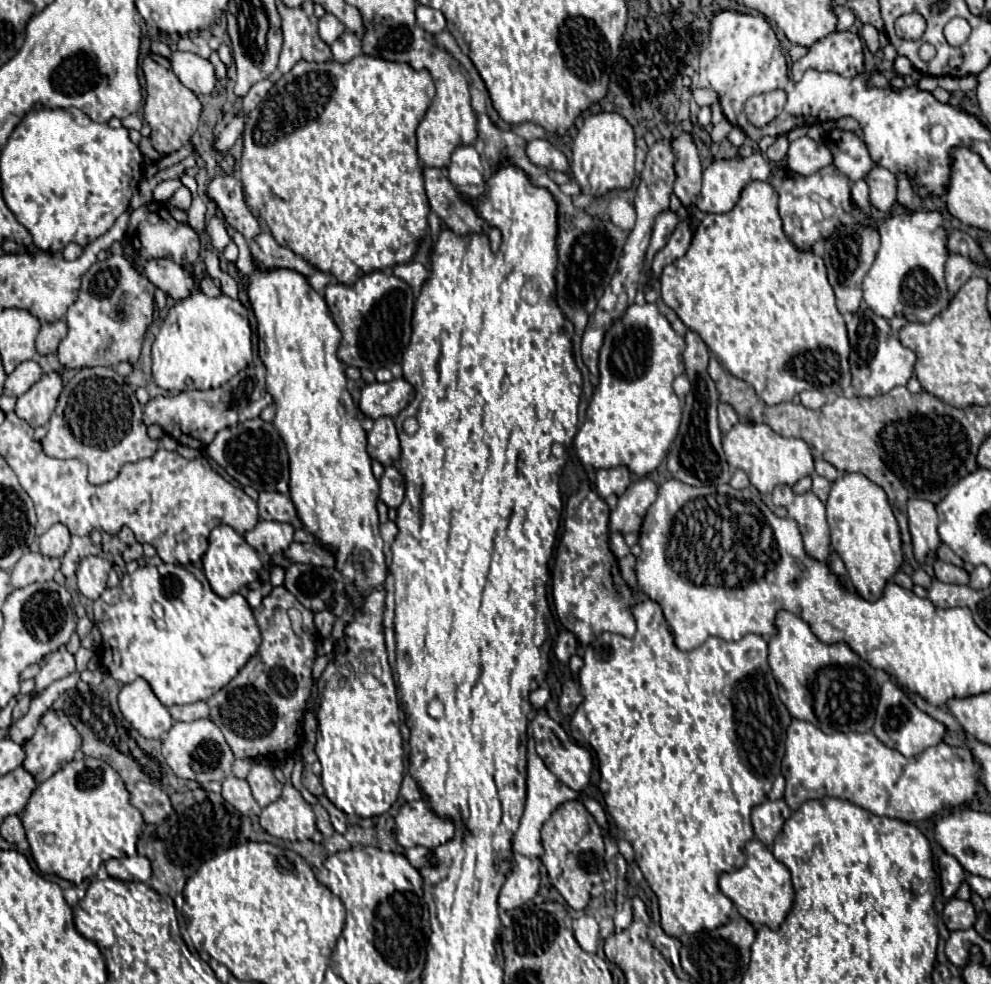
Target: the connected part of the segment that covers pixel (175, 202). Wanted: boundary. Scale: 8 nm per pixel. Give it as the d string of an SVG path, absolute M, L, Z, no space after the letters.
M181 187L181 189L177 189L177 193L171 197L169 205L171 205L171 207L179 207L179 209L183 209L183 211L189 211L191 201L193 201L191 191L189 191L187 187Z

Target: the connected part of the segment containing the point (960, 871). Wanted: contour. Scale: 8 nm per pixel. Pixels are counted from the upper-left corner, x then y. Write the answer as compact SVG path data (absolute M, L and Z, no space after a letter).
M947 853L941 855L939 859L939 877L941 877L941 889L943 889L943 897L953 897L959 889L959 885L965 881L965 869L959 865L959 861Z

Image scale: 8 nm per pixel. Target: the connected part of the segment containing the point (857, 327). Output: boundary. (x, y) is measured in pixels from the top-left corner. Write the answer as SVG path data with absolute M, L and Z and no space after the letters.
M865 303L851 315L845 315L847 319L847 331L851 341L851 377L853 387L863 397L877 397L881 393L889 393L889 389L897 385L907 385L907 381L913 375L915 365L915 353L899 343L899 339L893 335L887 319L875 315Z

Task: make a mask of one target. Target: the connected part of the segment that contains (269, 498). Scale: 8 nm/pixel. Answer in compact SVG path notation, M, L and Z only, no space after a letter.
M259 493L259 517L261 519L271 519L271 521L283 521L283 523L291 523L297 517L297 509L291 501L289 495L281 495L281 493Z

